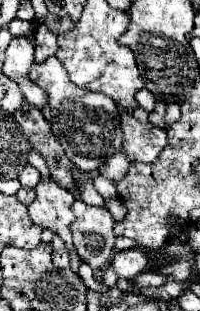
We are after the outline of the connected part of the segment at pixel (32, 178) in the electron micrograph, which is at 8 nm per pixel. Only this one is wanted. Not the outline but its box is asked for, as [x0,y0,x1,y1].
[18,165,40,187]

